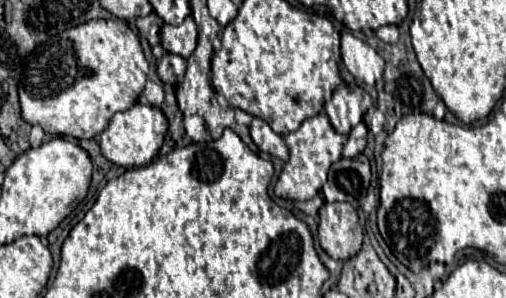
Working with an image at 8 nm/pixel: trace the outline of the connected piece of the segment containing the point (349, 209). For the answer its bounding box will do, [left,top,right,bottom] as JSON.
[318,203,362,261]

